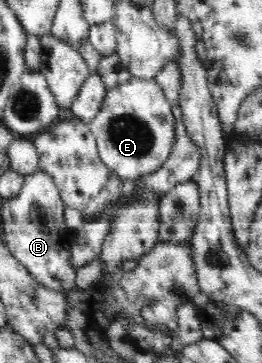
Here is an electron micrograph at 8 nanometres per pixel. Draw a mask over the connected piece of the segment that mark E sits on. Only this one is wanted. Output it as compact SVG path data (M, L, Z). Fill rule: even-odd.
M132 77L115 88L109 88L103 104L100 112L87 123L96 138L100 159L127 183L155 172L171 152L176 121L155 78Z

